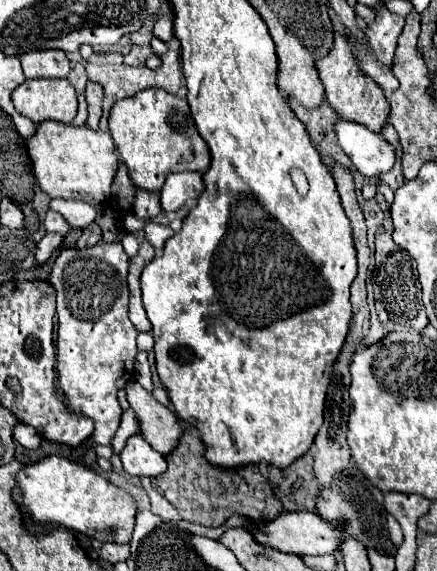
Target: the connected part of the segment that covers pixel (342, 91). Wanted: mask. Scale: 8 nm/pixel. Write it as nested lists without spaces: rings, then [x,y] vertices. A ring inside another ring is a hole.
[[[334,32],[334,46],[332,46],[328,56],[316,60],[316,68],[320,72],[328,104],[344,120],[352,120],[352,122],[364,124],[372,132],[380,132],[382,130],[382,126],[388,122],[388,114],[390,114],[388,100],[386,100],[384,92],[380,90],[380,86],[376,86],[376,82],[372,82],[372,78],[364,76],[364,72],[360,70],[360,64],[356,62],[356,58],[352,54],[352,44],[348,42],[348,38],[344,34]]]

